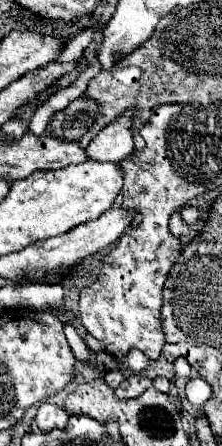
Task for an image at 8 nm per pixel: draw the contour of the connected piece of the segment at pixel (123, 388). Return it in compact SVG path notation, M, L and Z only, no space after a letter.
M135 374L135 376L125 378L125 380L119 384L119 388L115 390L115 396L117 396L117 398L137 398L137 396L143 394L151 384L153 384L151 378Z

